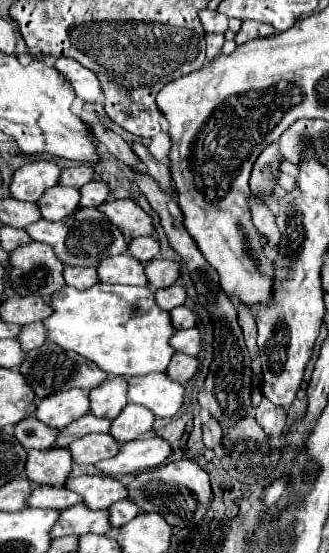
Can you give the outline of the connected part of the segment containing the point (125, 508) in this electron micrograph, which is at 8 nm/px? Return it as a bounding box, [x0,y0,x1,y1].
[109,499,141,527]

